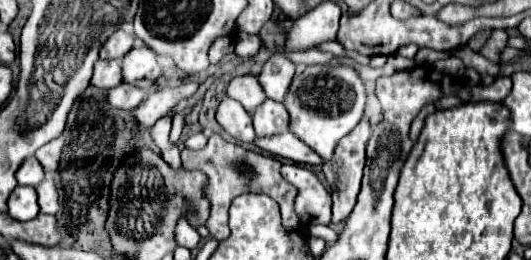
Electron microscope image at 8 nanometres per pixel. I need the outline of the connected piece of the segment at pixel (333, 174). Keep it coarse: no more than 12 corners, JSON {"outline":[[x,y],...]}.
{"outline":[[361,120],[323,164],[333,224],[357,204],[369,122]]}

